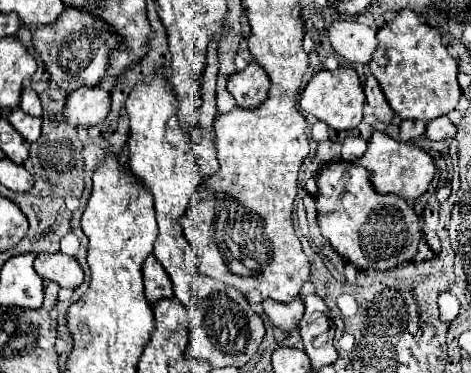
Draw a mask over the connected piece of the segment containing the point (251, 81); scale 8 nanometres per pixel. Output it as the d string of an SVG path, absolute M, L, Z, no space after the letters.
M248 63L244 71L230 75L226 89L234 95L238 107L256 109L268 99L270 79L258 63Z

